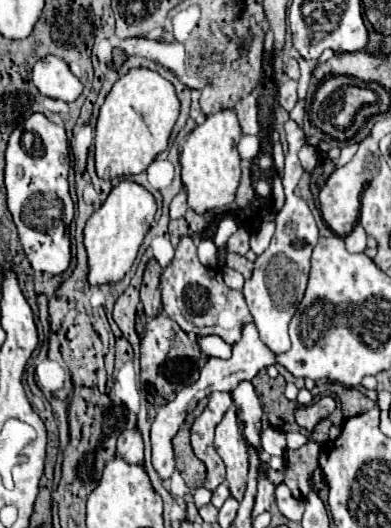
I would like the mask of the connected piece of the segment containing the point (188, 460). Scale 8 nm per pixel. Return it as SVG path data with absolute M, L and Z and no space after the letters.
M183 424L173 438L173 452L175 452L175 468L181 472L185 484L195 490L205 482L205 464L193 454L189 442L189 424Z

